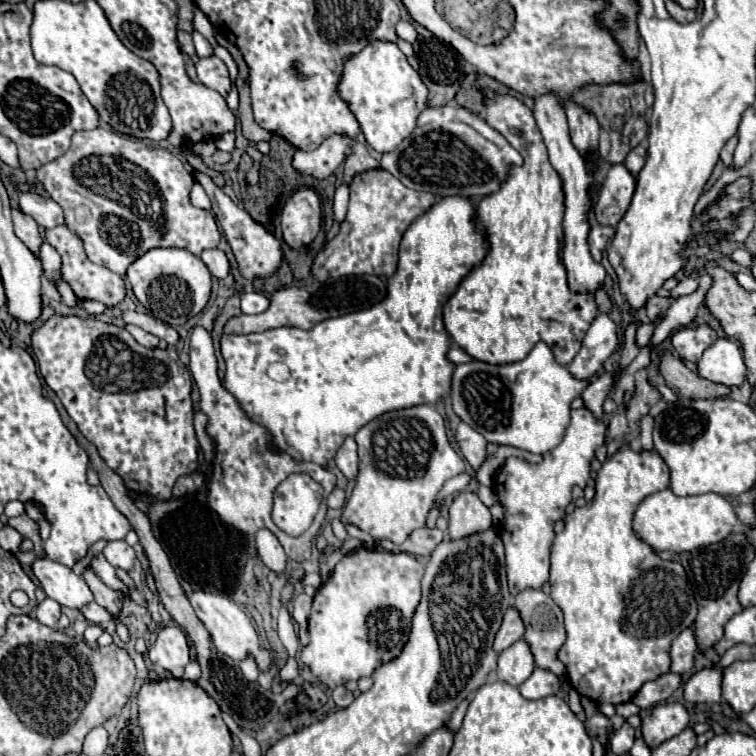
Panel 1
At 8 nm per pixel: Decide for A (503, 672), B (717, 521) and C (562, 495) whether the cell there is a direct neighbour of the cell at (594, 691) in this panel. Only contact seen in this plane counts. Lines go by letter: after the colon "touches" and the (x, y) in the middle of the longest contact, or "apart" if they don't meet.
A: apart
B: touches (633, 519)
C: touches (549, 557)

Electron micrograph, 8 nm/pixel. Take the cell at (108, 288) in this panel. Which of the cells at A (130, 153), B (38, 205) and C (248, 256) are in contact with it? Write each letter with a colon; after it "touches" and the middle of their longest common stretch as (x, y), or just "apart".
A: touches (86, 252)
B: touches (54, 226)
C: apart

